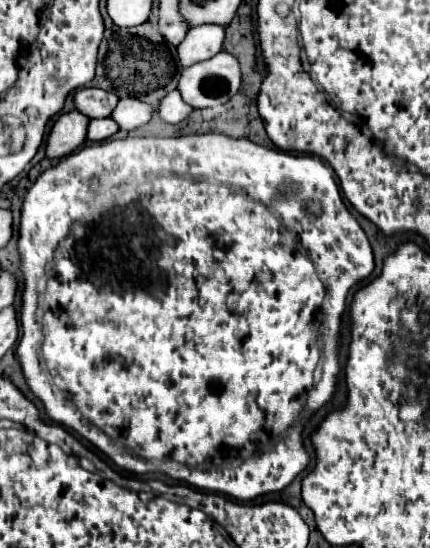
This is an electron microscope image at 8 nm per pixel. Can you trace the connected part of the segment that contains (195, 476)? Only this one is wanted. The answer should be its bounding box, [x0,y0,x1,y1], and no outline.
[17,128,375,500]

